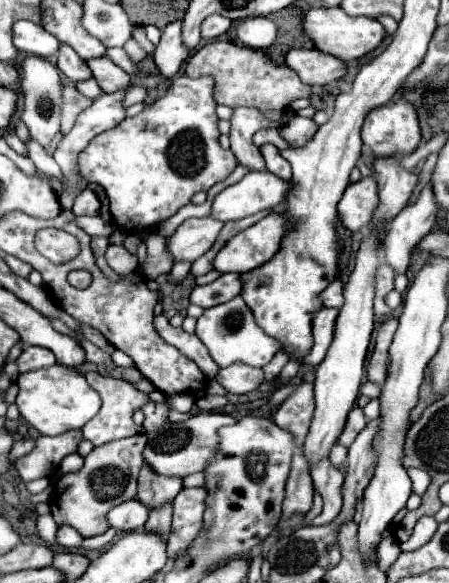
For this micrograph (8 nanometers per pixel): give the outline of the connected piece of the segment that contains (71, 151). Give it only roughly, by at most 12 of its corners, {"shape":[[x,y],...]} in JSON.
{"shape":[[126,91],[104,93],[78,115],[54,159],[74,191],[78,153],[126,117]]}

